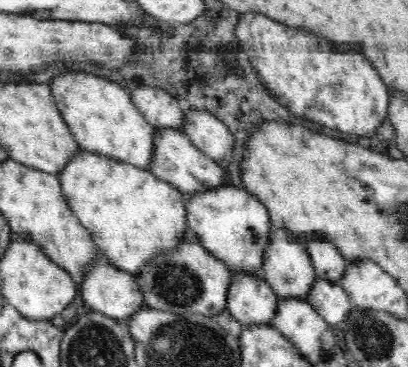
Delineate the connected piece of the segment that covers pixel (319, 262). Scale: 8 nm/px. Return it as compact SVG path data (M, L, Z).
M310 235L305 244L316 277L332 282L342 279L347 268L347 260L333 243L324 239L324 236Z

